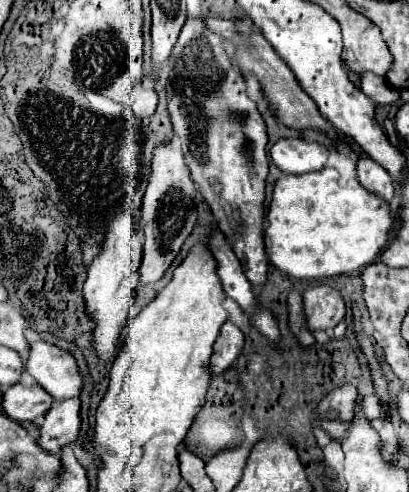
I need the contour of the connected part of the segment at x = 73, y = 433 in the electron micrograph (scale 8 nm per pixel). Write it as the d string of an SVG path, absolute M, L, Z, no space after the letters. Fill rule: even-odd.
M79 399L53 403L53 407L47 411L43 425L41 425L39 445L45 451L59 457L65 445L71 445L73 441L77 441L79 431L81 431L79 409L81 409Z

